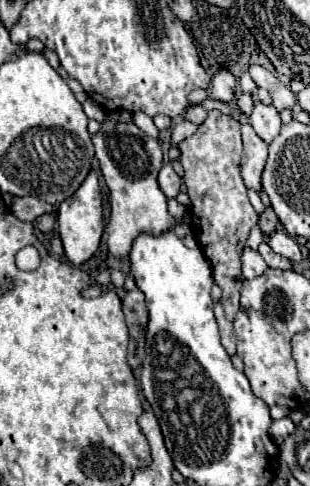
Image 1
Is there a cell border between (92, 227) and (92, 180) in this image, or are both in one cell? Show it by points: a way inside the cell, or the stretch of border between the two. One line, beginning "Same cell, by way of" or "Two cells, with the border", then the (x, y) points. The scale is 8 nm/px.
Same cell, by way of (91, 209)

